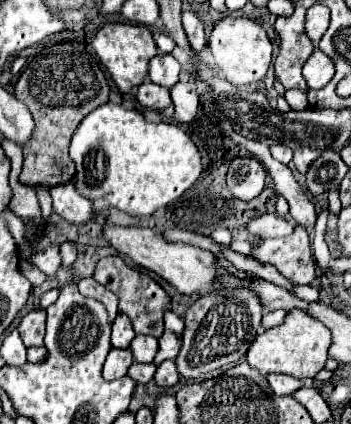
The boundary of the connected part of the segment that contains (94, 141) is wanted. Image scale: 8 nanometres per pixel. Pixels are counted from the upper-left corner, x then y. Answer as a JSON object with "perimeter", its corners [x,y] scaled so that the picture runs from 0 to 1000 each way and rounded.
{"perimeter":[[[316,238],[276,252],[231,285],[231,295],[219,300],[219,309],[202,328],[197,366],[219,394],[214,417],[219,417],[219,450],[231,460],[259,465],[259,474],[288,465],[305,474],[305,483],[333,488],[339,498],[356,498],[385,512],[430,507],[453,488],[510,469],[567,422],[567,413],[578,403],[573,366],[567,366],[556,337],[510,295],[476,290],[476,285],[425,290],[425,285],[413,285],[402,262],[356,257],[350,248],[333,248]]]}

